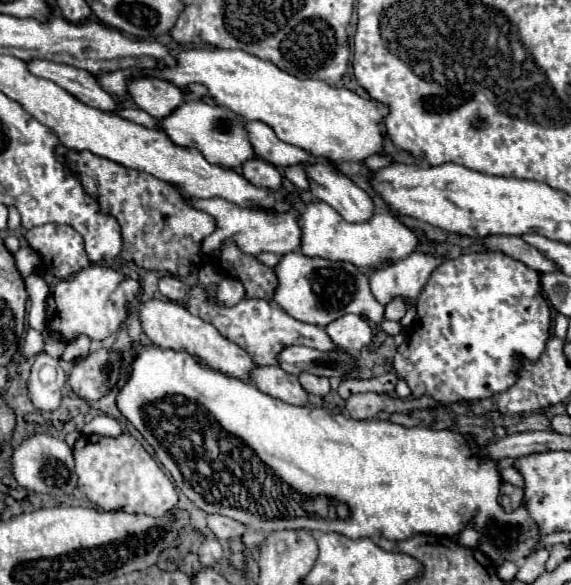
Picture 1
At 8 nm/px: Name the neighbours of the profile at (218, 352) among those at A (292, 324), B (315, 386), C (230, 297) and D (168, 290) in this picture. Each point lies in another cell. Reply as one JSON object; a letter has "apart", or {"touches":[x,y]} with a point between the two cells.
{"A":{"touches":[221,334]},"B":"apart","C":"apart","D":{"touches":[170,300]}}

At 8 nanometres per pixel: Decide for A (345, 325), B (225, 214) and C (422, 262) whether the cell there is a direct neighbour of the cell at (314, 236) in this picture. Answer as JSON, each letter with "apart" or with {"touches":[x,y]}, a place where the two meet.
{"A":"apart","B":{"touches":[300,229]},"C":{"touches":[393,262]}}

